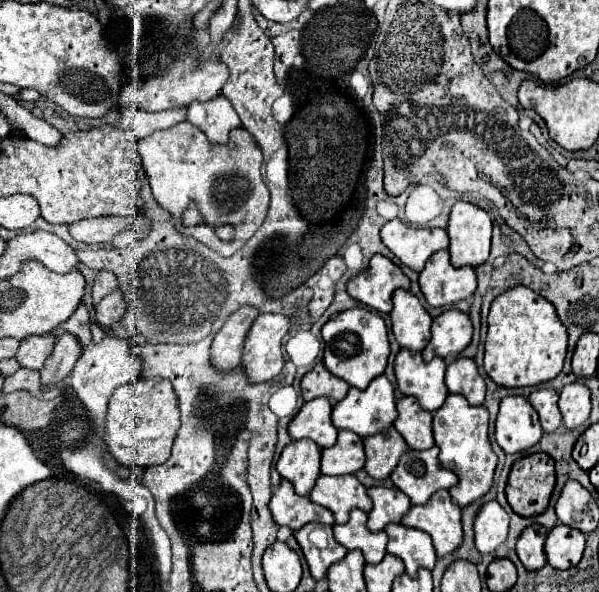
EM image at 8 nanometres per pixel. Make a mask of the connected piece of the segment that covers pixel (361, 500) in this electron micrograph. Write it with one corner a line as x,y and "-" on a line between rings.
319,475
317,483
309,491
309,499
321,507
327,507
333,513
335,523
345,523
353,507
365,513
371,509
367,489
357,481
355,475

